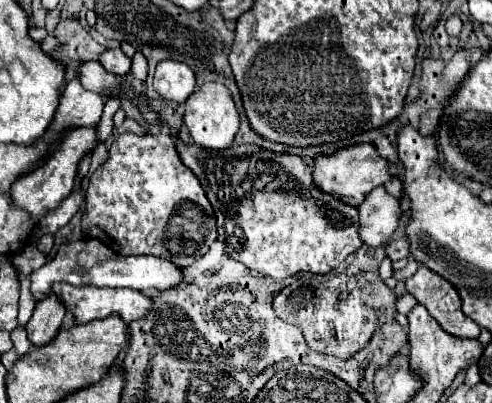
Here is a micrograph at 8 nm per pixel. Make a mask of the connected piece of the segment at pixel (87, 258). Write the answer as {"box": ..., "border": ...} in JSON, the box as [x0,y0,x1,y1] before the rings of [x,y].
{"box":[32,239,182,301],"border":[[[98,239],[90,241],[74,241],[74,251],[58,251],[54,259],[46,261],[40,269],[36,269],[32,275],[32,295],[36,301],[48,297],[52,293],[54,283],[70,283],[76,287],[84,285],[96,285],[96,287],[130,287],[138,291],[146,289],[170,289],[182,283],[182,273],[176,265],[162,261],[152,255],[136,255],[136,257],[124,257],[108,249]]]}

